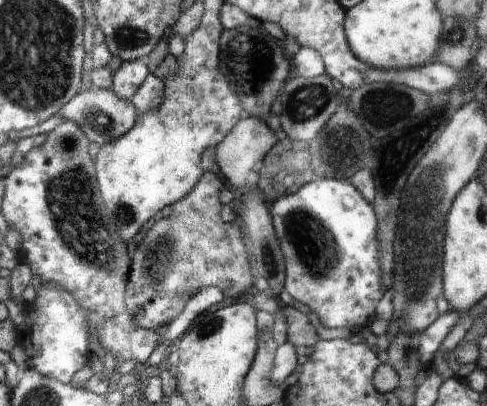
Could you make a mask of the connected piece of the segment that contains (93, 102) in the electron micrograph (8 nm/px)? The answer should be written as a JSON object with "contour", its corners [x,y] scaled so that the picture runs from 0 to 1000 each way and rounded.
{"contour":[[[189,207],[168,232],[160,227],[144,251],[123,271],[129,296],[152,296],[168,310],[172,330],[185,345],[205,360],[218,350],[238,345],[263,328],[283,296],[281,264],[269,246],[251,246],[224,217],[199,217]]]}

